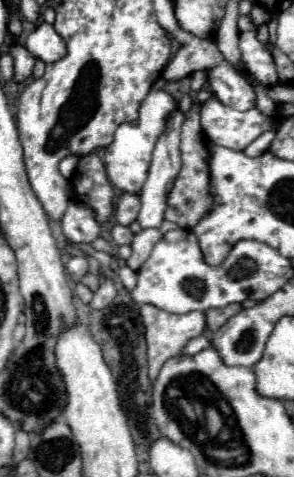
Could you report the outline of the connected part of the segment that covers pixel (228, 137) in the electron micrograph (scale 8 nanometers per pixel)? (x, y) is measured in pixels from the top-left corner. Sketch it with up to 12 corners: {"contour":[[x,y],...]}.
{"contour":[[216,98],[204,102],[210,142],[244,150],[276,120],[258,108],[238,112]]}

